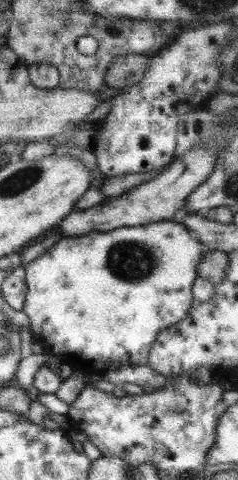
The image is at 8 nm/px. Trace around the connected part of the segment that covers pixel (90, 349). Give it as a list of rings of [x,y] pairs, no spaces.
[[[159,221],[146,225],[123,227],[111,232],[90,232],[77,237],[64,237],[49,250],[40,250],[37,258],[23,267],[25,271],[27,294],[23,305],[24,314],[29,318],[29,328],[34,342],[41,344],[45,352],[56,357],[60,364],[68,364],[74,371],[79,371],[88,378],[98,377],[110,370],[147,364],[147,359],[156,335],[182,320],[193,304],[192,286],[197,279],[197,267],[203,258],[201,245],[190,235],[181,223],[176,221]]]

